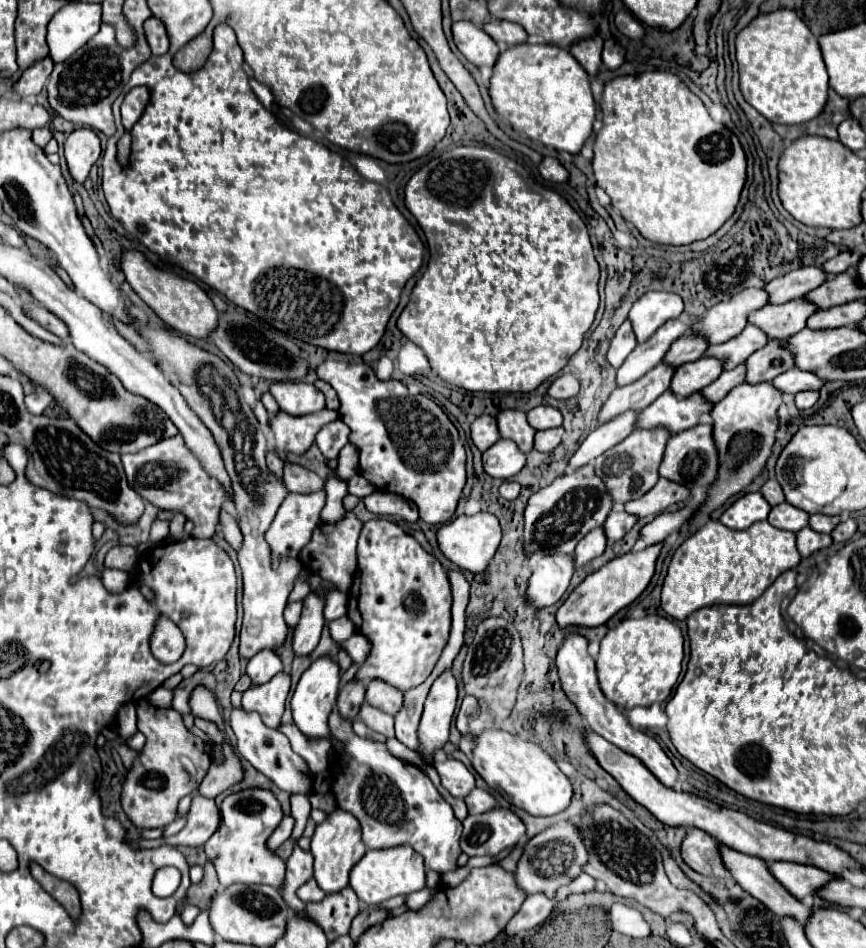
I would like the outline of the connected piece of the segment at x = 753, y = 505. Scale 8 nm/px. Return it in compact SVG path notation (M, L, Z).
M746 493L722 513L720 521L730 529L748 529L752 523L764 521L768 513L770 505L762 497L762 493Z

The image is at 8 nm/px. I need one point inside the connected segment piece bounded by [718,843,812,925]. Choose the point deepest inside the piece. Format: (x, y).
(748, 872)

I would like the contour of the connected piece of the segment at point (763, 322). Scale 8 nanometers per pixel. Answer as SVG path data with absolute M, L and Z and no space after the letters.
M796 299L782 305L764 305L748 315L748 323L762 329L768 339L786 339L806 327L806 319L816 311L816 305L806 299Z

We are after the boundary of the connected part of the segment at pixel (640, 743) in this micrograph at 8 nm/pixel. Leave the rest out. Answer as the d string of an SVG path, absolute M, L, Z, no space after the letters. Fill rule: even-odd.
M568 633L566 639L562 641L560 649L558 649L556 667L558 667L558 675L560 675L560 681L562 681L564 693L568 695L568 699L570 699L572 703L576 703L580 715L588 721L590 729L592 729L594 733L598 733L600 737L604 737L606 741L610 741L610 743L614 743L616 747L620 747L622 751L626 751L628 755L634 755L636 759L640 759L640 761L648 767L648 771L652 771L652 775L654 775L656 779L660 779L662 785L676 789L674 785L678 783L680 773L676 771L676 767L674 767L674 763L668 759L668 755L662 751L660 743L658 743L652 735L634 729L634 727L628 723L626 715L620 713L620 711L616 709L616 705L610 703L610 701L602 695L602 691L600 691L600 687L598 687L598 677L596 677L596 663L594 663L594 659L588 655L588 639L582 637L580 633Z

